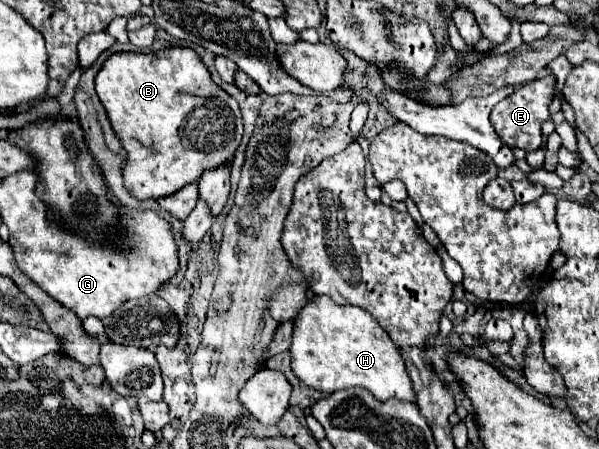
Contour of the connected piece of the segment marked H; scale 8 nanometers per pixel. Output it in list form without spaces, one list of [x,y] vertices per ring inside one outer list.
[[[314,297],[294,317],[294,339],[290,345],[292,371],[300,381],[316,391],[334,393],[362,387],[376,399],[416,401],[416,393],[398,345],[378,325],[378,321],[356,305],[338,305],[330,297]]]

